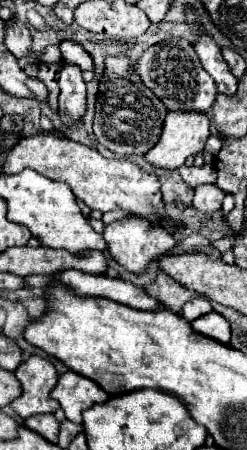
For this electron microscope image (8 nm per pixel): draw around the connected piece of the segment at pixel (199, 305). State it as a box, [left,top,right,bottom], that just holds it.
[182,298,212,322]

